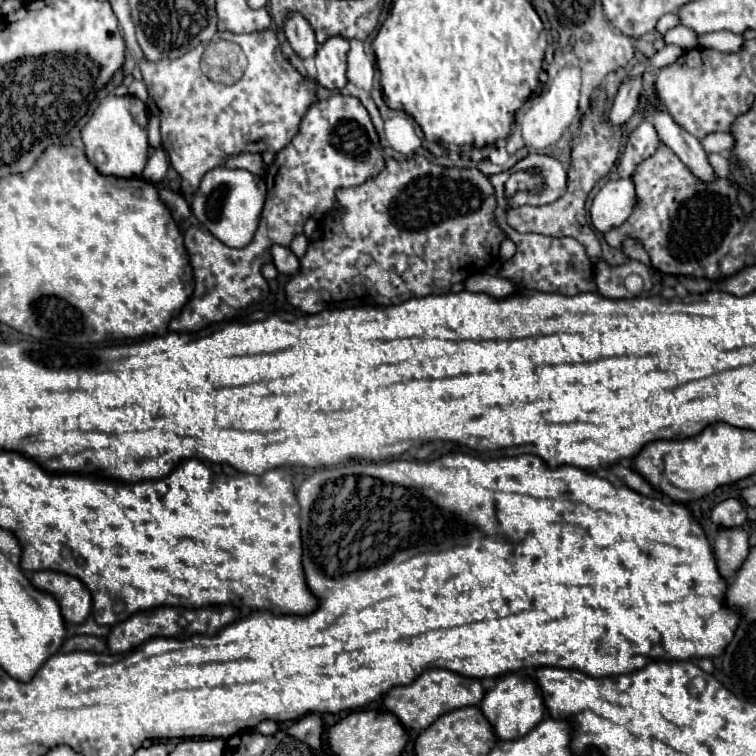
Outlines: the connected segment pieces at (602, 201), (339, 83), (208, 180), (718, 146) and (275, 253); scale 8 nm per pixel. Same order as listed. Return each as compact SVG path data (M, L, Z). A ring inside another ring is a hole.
M610 180L594 196L590 206L590 220L598 232L608 232L628 220L634 206L634 184L626 180Z
M334 36L328 38L316 52L316 82L332 92L342 90L346 86L346 54L348 54L348 40Z
M218 166L202 178L192 200L192 212L220 242L230 248L244 248L258 228L258 216L262 212L264 198L266 182L260 176L248 170L230 170Z
M716 132L716 134L708 134L706 138L702 138L702 146L706 150L706 154L710 152L730 152L734 148L734 136L732 134L722 134L722 132Z
M274 246L272 248L272 258L276 262L276 268L278 272L290 276L290 274L298 274L298 258L288 250L288 248L282 248L282 246Z

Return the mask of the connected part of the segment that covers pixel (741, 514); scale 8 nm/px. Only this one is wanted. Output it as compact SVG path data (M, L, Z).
M728 498L712 510L712 522L716 526L742 526L746 520L744 502L738 498Z

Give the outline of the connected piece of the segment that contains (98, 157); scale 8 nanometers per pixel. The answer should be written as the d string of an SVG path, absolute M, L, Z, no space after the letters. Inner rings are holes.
M108 96L82 128L82 142L86 146L88 160L102 174L120 178L140 176L148 158L148 108L136 96Z

